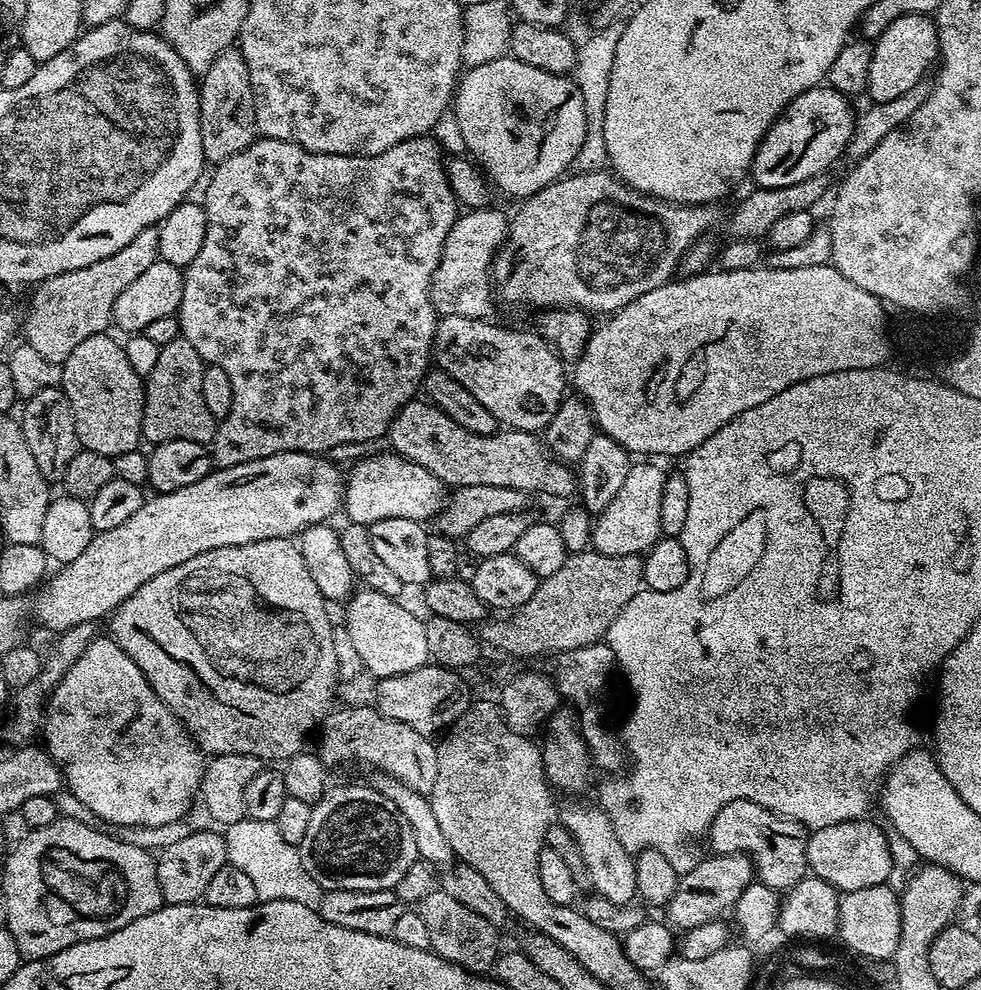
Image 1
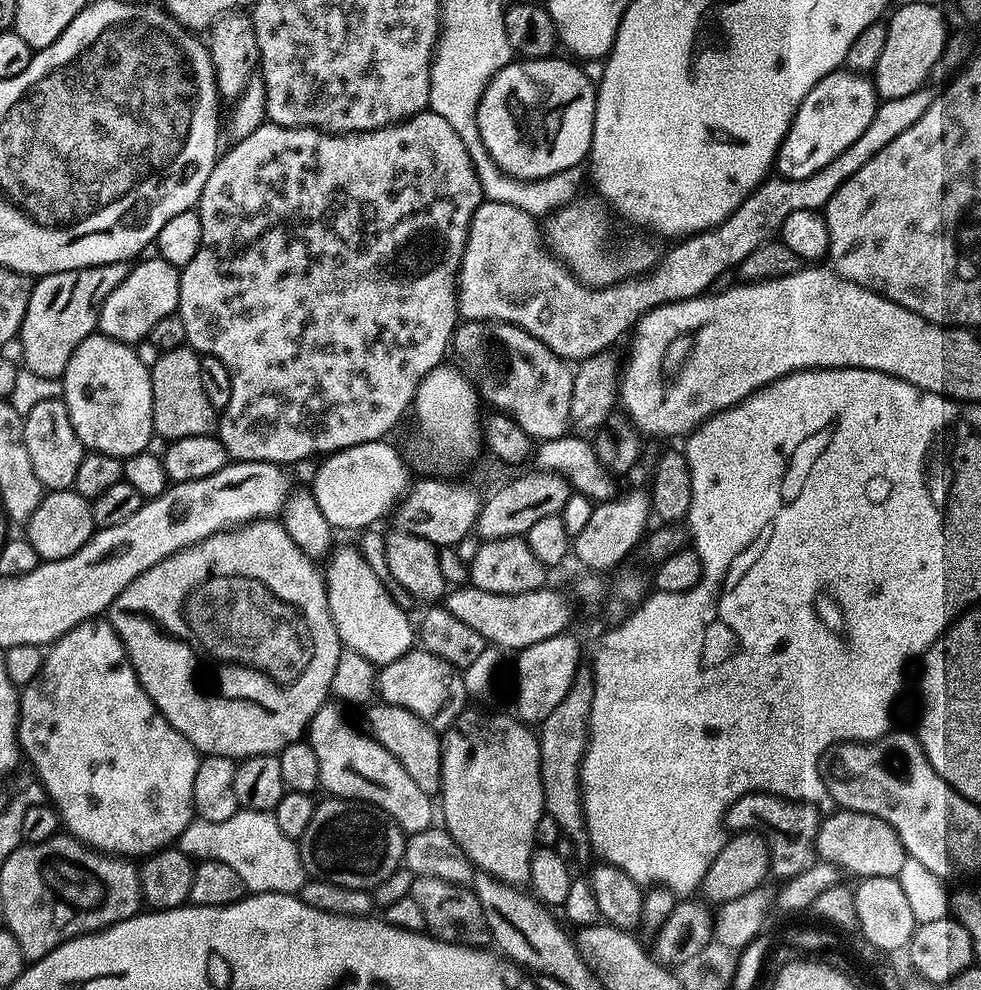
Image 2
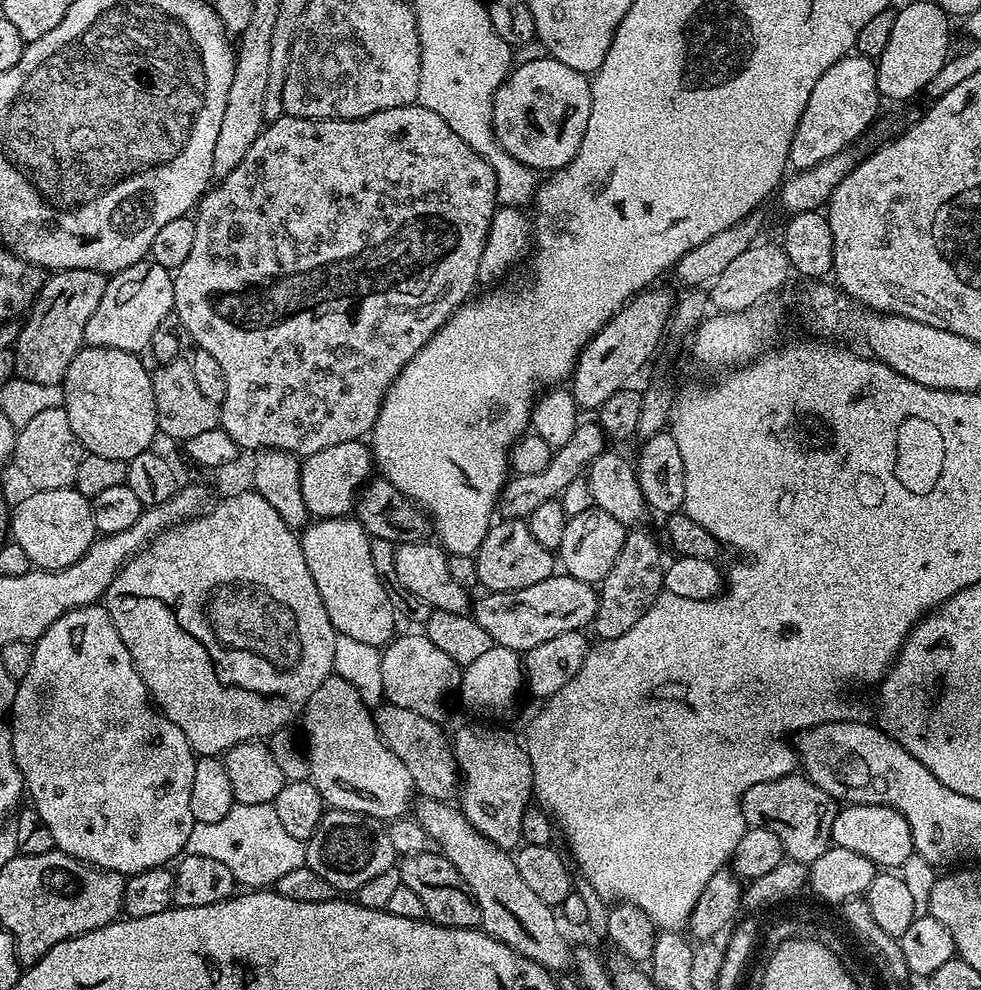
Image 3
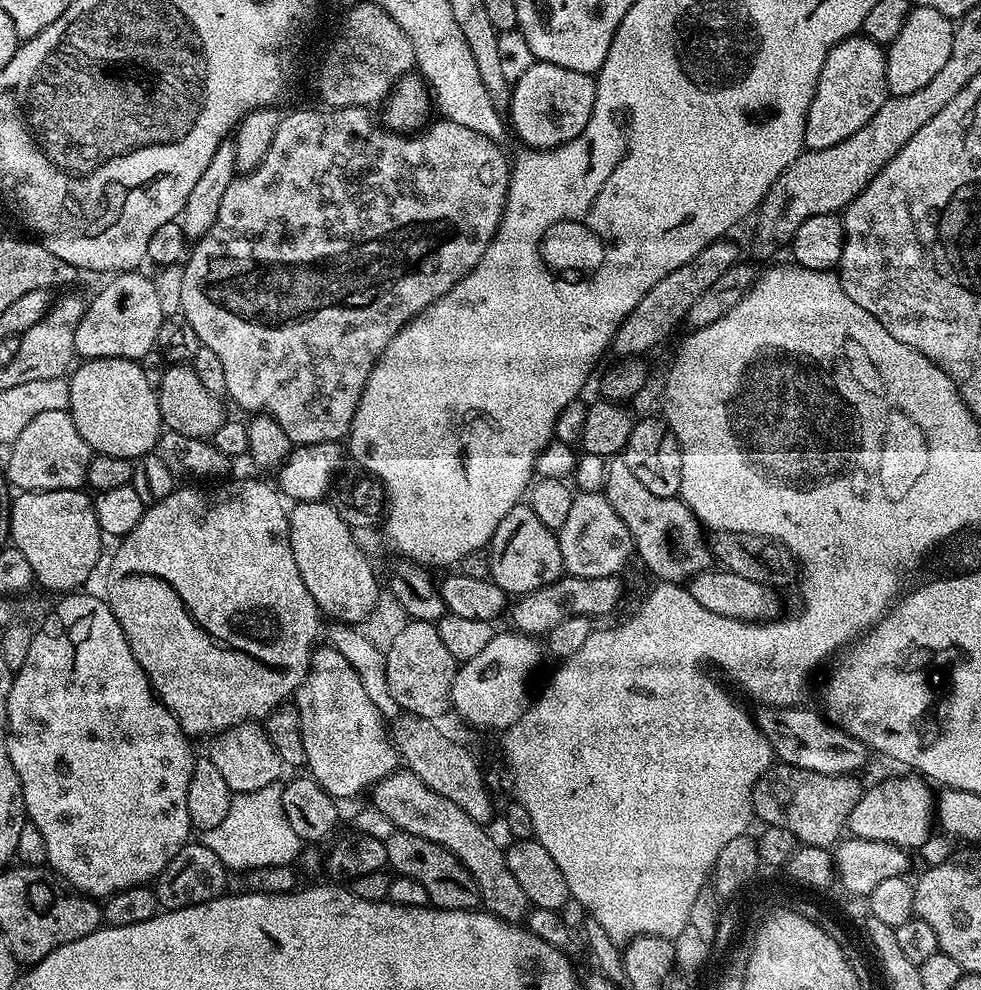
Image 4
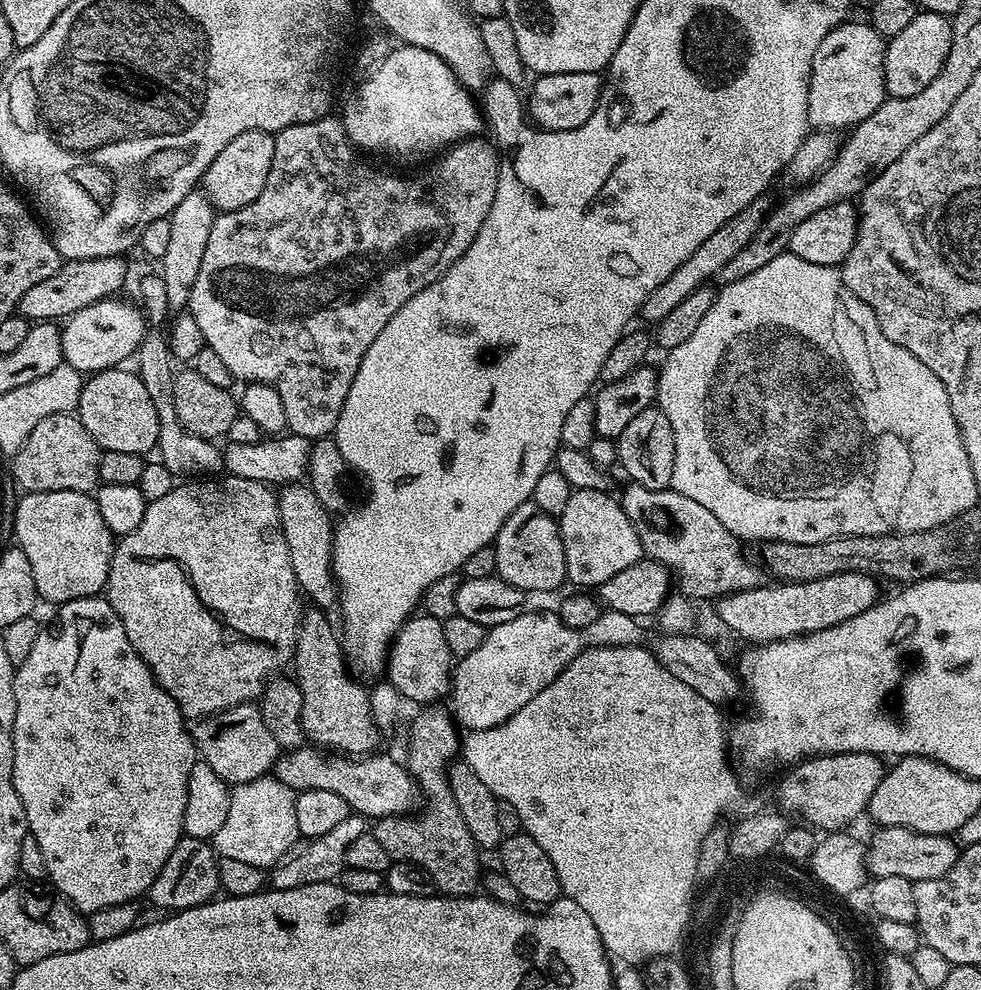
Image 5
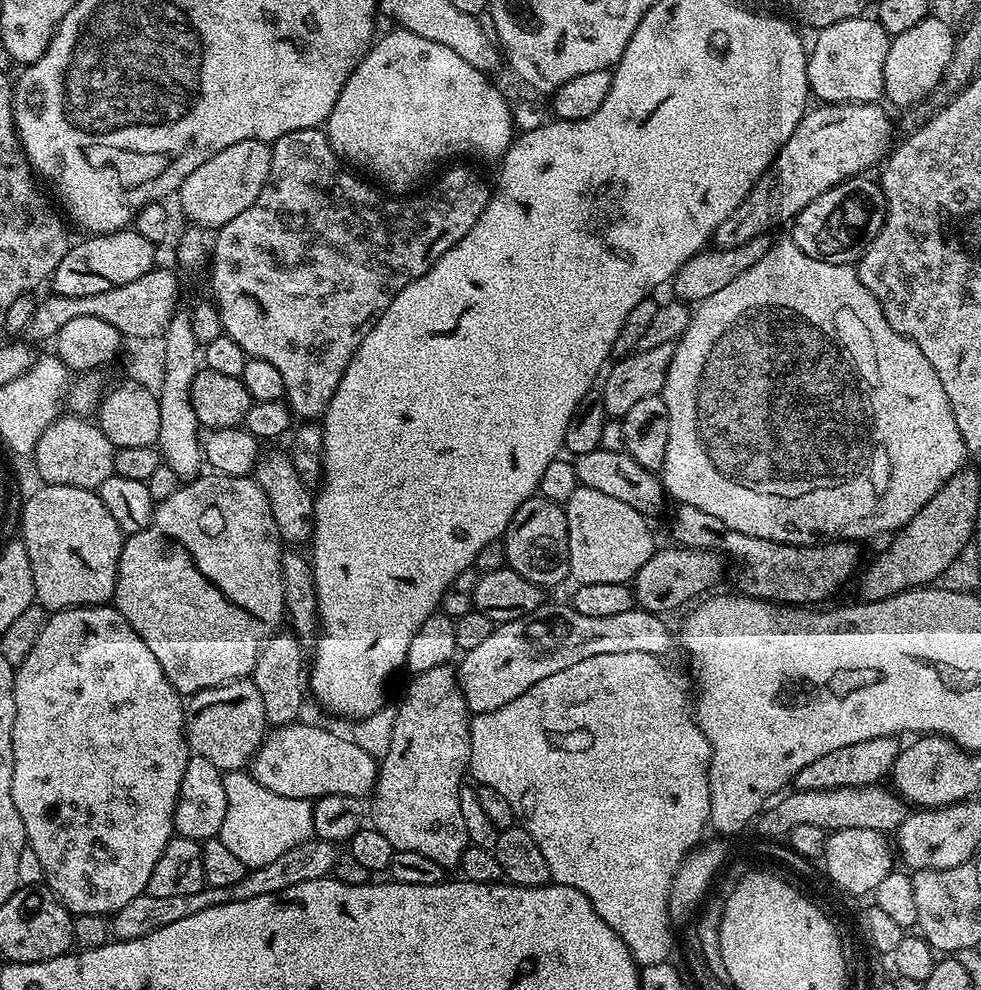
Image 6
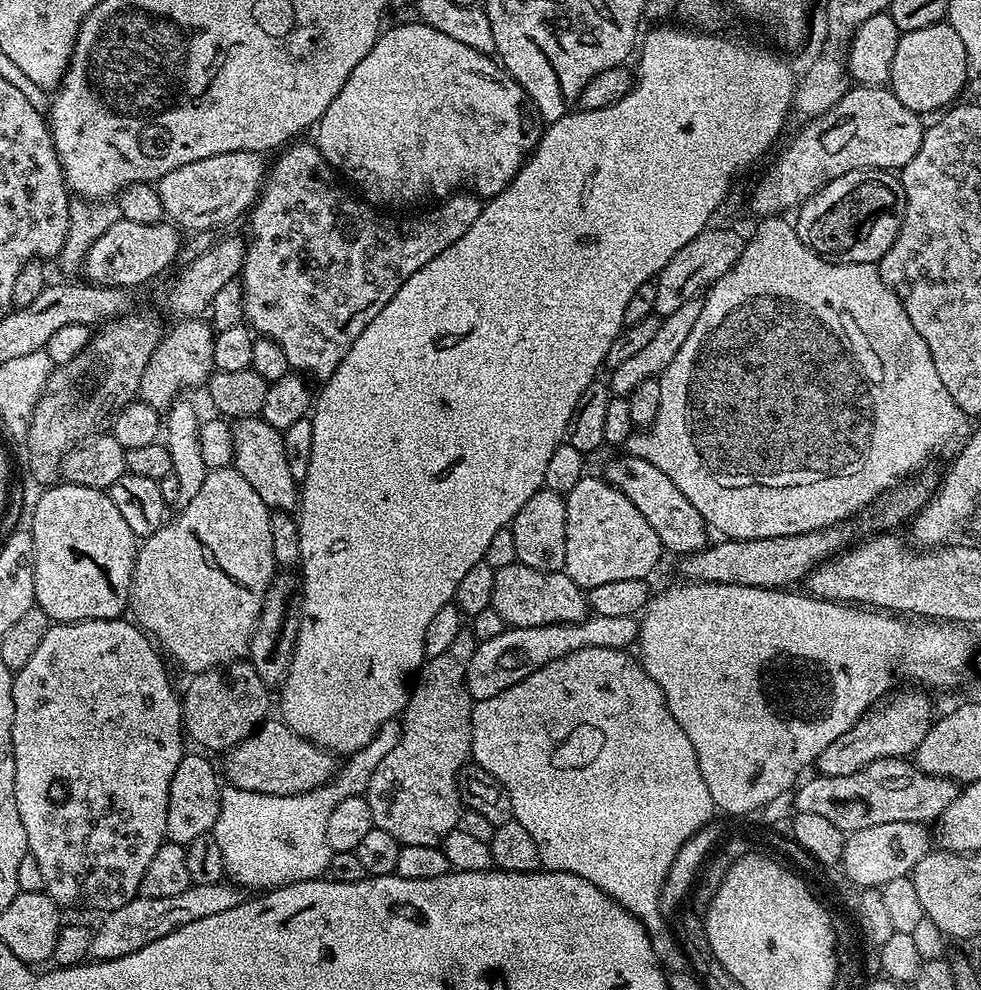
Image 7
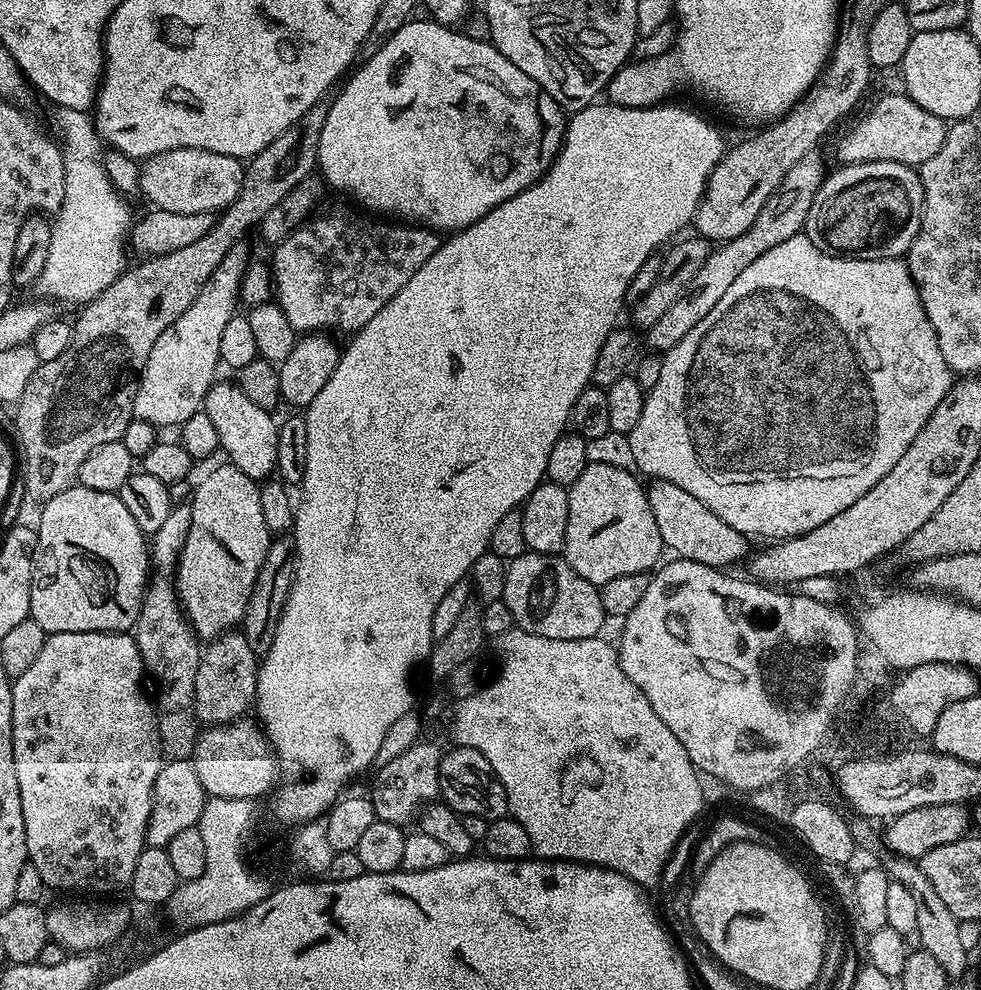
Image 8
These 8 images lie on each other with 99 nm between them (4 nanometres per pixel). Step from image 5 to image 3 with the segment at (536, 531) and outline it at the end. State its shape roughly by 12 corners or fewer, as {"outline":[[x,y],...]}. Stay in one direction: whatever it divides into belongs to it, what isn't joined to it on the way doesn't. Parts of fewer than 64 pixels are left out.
{"outline":[[500,518],[475,554],[479,587],[513,592],[554,575],[527,519]]}

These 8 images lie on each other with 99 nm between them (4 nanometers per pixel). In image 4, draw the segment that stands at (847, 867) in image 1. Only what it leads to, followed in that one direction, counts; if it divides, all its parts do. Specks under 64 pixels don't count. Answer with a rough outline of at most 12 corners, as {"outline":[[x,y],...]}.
{"outline":[[920,774],[861,795],[847,831],[920,848],[934,828],[934,792]]}

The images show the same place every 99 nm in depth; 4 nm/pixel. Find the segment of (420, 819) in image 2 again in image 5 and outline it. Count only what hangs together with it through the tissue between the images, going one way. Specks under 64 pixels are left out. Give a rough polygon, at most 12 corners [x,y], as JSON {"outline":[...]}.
{"outline":[[323,608],[300,617],[302,730],[332,754],[380,744],[370,692]]}

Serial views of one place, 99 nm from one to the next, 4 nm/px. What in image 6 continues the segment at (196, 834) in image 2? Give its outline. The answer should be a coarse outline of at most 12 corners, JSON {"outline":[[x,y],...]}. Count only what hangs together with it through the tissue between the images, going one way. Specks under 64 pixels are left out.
{"outline":[[224,773],[219,839],[245,869],[313,839],[313,801]]}

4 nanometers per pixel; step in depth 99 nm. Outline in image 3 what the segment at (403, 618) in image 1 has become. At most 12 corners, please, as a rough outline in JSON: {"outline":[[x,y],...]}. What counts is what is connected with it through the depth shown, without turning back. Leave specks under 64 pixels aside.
{"outline":[[360,521],[299,533],[337,633],[375,648],[398,613]]}

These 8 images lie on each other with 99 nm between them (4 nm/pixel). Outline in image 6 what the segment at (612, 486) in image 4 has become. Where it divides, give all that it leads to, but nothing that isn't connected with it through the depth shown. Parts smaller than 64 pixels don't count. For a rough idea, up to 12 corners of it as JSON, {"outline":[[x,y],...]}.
{"outline":[[689,504],[682,548],[737,564],[745,596],[820,606],[861,563],[840,538],[779,544],[730,530]]}

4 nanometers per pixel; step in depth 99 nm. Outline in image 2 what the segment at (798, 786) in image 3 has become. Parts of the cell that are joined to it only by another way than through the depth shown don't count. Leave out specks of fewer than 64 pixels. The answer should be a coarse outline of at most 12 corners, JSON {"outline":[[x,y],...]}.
{"outline":[[748,792],[724,822],[759,832],[771,875],[817,863],[817,805]]}

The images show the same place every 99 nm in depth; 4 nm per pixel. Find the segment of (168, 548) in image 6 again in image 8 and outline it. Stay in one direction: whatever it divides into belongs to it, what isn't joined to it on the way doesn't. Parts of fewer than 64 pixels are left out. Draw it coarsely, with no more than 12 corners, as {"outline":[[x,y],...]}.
{"outline":[[257,481],[195,485],[176,564],[201,641],[233,631],[268,553]]}

